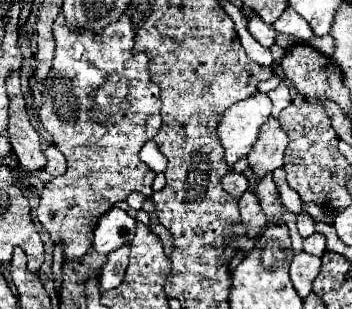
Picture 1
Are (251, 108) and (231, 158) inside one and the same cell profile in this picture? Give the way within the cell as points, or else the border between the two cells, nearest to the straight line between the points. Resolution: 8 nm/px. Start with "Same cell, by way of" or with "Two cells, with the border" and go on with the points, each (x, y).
Same cell, by way of (238, 132)

